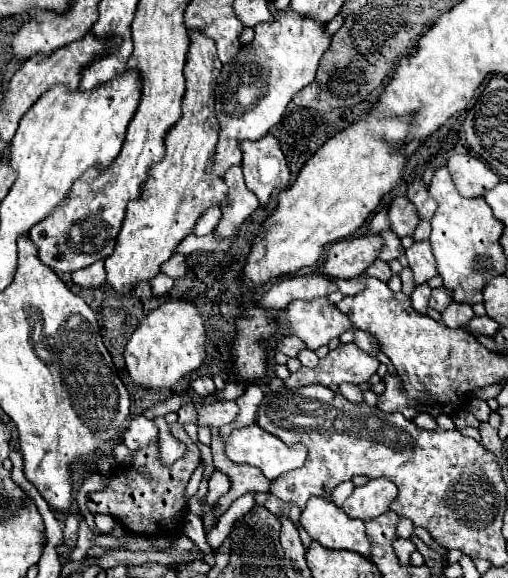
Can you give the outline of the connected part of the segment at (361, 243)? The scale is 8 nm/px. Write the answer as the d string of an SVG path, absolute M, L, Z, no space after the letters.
M365 234L353 240L339 240L329 248L329 256L323 264L323 274L331 278L357 278L371 262L377 260L383 246L379 234Z

